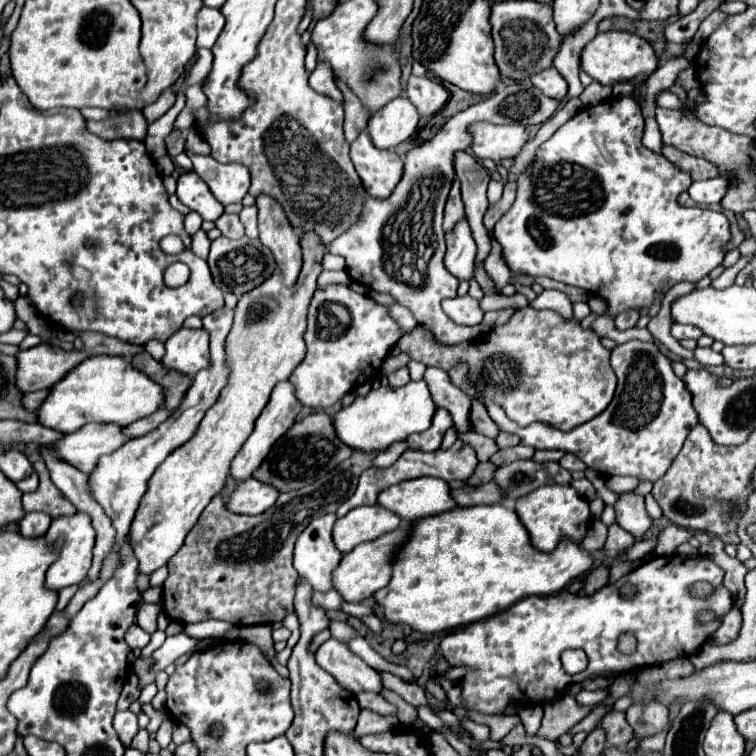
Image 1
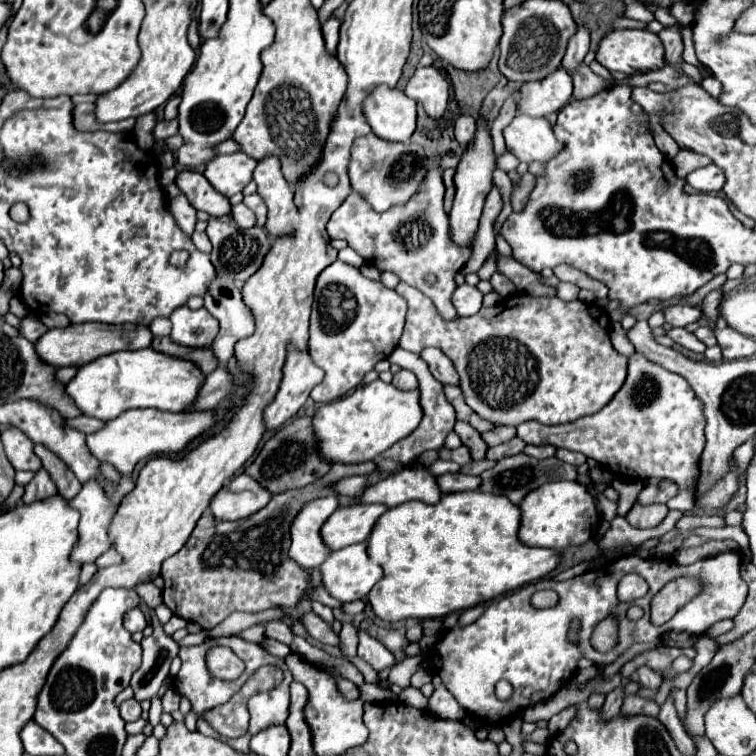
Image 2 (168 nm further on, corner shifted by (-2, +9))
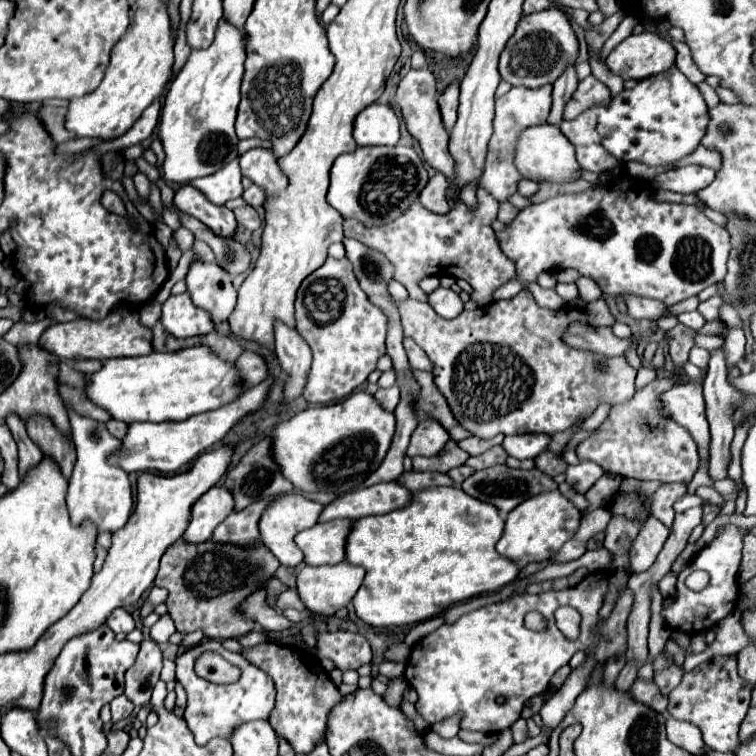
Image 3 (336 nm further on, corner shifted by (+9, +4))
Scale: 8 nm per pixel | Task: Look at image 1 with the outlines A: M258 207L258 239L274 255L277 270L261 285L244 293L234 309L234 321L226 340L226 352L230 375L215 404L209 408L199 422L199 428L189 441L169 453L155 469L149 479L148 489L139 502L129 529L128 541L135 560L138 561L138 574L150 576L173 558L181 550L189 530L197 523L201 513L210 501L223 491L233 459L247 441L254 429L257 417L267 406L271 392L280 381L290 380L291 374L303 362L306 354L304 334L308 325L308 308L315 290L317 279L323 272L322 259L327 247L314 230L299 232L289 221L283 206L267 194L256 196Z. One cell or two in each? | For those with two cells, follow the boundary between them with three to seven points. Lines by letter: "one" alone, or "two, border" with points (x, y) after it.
A: two, border (299, 232), (302, 262), (297, 280), (289, 285), (277, 270)

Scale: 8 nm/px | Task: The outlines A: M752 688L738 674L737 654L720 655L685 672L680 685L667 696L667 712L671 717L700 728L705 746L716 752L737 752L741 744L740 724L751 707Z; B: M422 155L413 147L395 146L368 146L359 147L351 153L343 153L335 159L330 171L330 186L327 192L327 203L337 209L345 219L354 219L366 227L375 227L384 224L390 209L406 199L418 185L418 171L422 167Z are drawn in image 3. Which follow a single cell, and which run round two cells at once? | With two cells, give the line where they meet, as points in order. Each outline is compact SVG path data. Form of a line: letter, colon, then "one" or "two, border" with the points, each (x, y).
A: one
B: one

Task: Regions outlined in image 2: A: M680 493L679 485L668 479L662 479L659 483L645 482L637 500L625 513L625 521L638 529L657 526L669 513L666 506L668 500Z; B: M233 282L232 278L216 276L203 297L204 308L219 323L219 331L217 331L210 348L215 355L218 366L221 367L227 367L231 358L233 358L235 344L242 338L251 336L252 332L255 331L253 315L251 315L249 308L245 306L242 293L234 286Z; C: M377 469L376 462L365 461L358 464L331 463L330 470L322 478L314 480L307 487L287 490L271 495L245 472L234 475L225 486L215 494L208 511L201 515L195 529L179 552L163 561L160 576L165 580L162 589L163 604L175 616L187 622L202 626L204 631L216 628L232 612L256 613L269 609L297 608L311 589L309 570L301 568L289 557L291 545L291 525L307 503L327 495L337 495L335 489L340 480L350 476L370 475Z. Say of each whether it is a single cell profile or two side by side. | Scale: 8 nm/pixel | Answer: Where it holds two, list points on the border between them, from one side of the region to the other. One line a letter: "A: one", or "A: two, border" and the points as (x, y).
A: two, border (636, 501), (644, 504), (654, 502), (665, 504)
B: one
C: two, border (272, 495), (262, 507), (240, 519), (221, 520), (208, 511)

